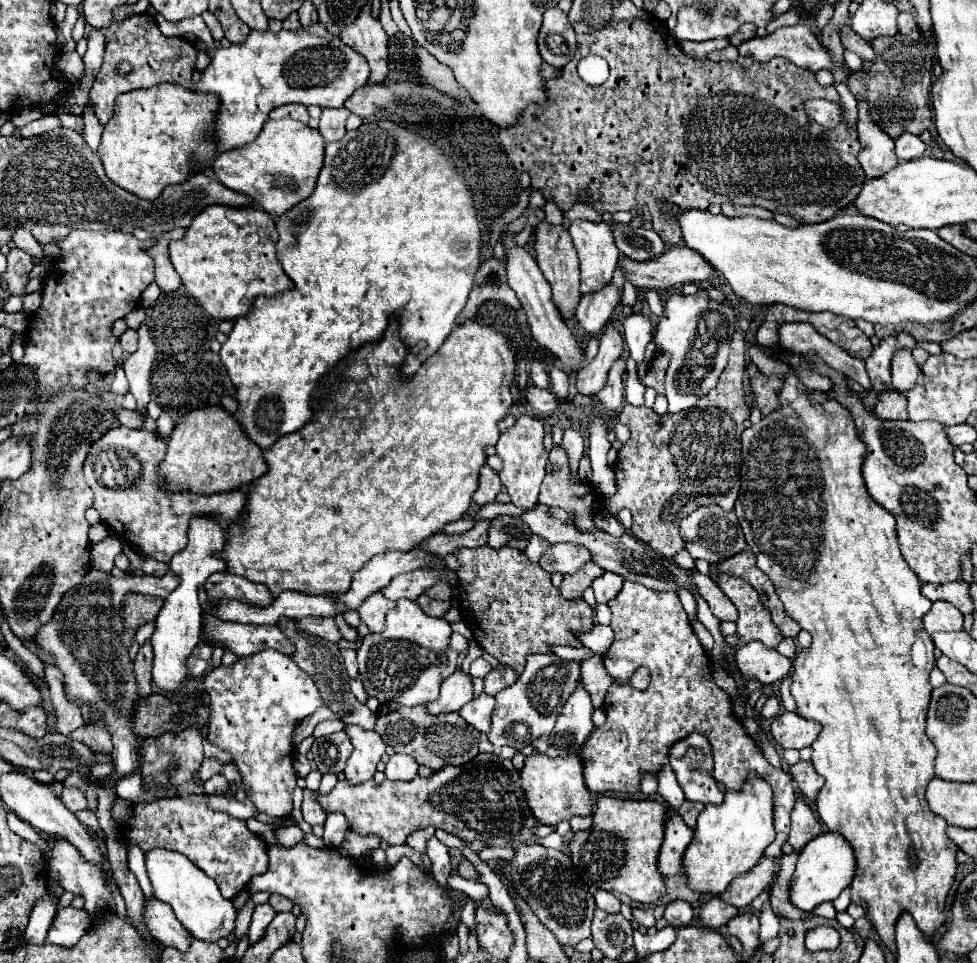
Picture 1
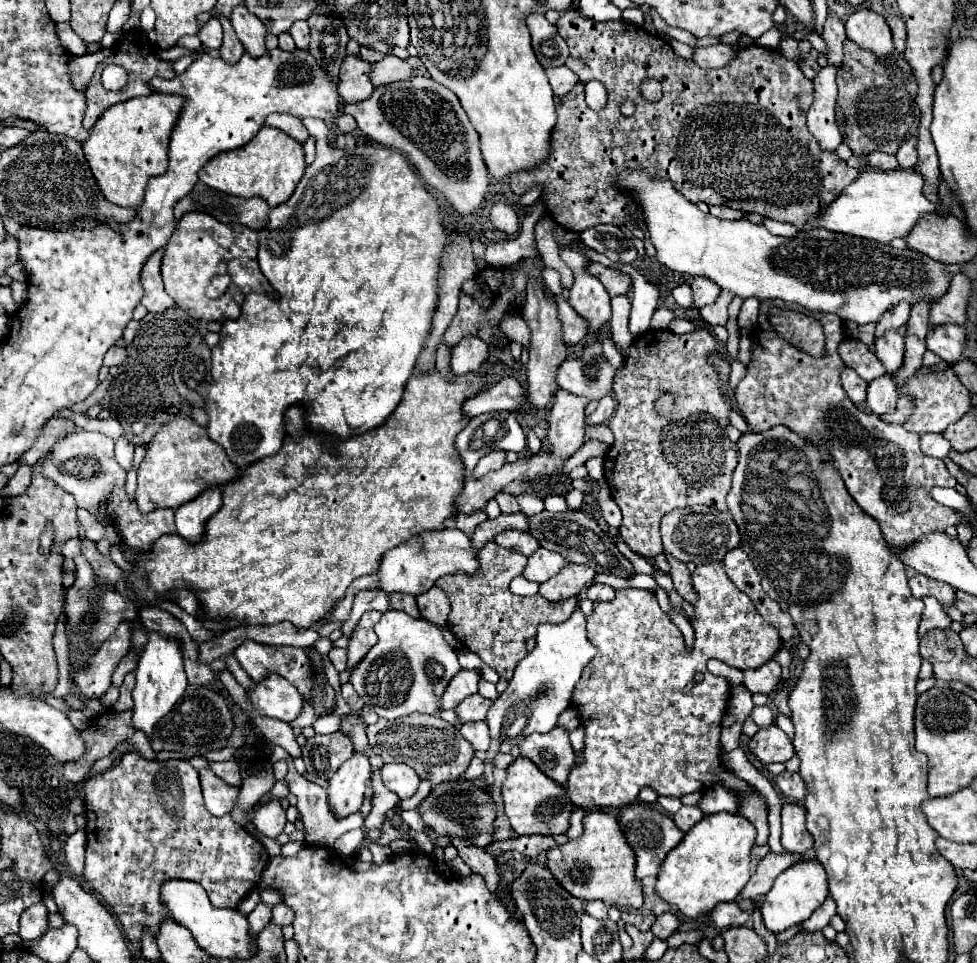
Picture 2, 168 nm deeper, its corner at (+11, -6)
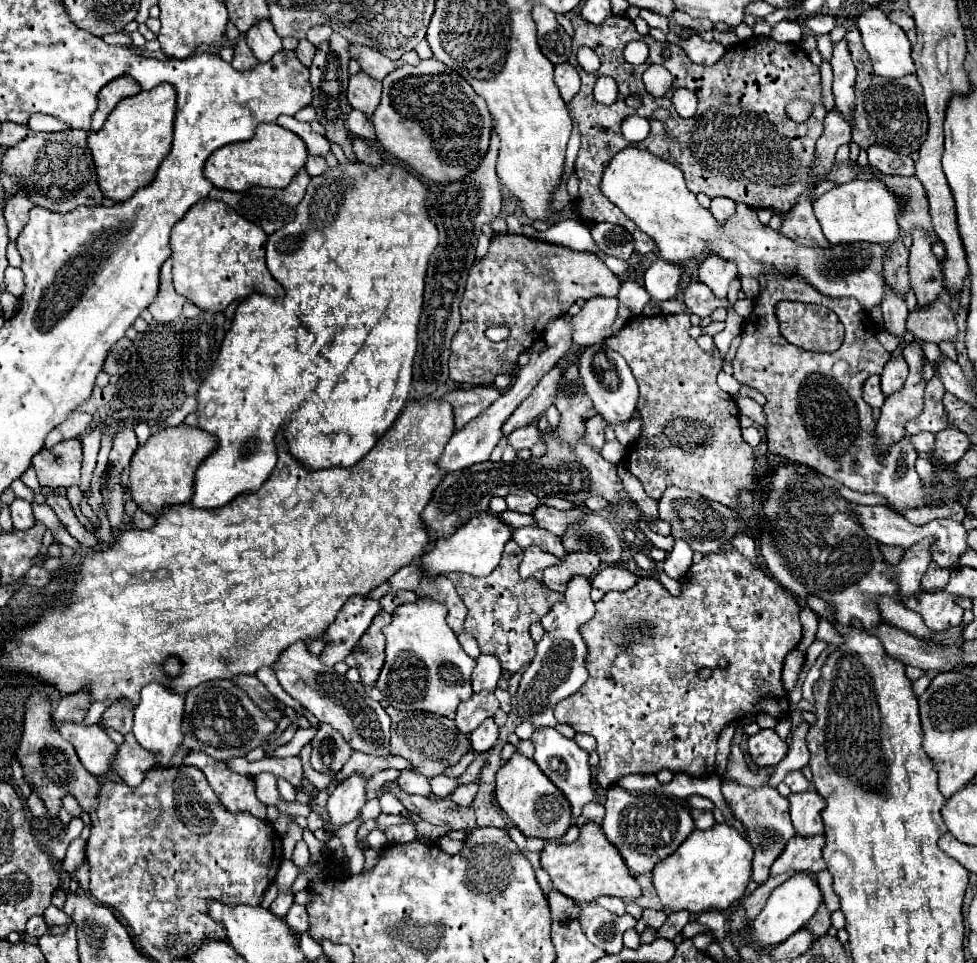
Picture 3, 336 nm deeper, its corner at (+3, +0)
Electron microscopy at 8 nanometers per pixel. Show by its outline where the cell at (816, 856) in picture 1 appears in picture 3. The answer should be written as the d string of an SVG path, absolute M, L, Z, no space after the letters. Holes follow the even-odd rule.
M796 872L788 882L780 884L776 890L772 890L766 906L758 914L758 918L752 922L752 934L756 946L772 946L782 942L784 938L792 936L796 930L800 930L818 910L822 904L822 890L816 882L816 878L808 872Z

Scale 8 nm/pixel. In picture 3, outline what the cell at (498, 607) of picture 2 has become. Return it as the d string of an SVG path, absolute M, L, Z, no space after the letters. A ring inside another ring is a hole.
M510 540L504 548L500 564L492 570L490 576L476 578L476 576L458 572L445 575L454 582L462 602L468 608L468 616L464 620L466 632L476 638L482 654L496 656L502 664L502 668L508 672L518 672L520 668L524 668L526 664L532 662L532 658L536 654L536 644L530 638L528 628L530 628L530 624L540 622L542 616L556 602L560 602L560 598L564 598L564 594L548 590L536 578L522 580L518 576L520 554L524 554L524 550L514 540Z

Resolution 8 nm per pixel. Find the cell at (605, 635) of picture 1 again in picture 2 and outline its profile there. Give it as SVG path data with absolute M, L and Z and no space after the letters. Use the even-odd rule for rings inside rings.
M576 606L564 624L540 624L536 634L536 648L524 660L520 660L512 680L508 682L508 688L488 710L488 728L492 738L516 744L520 738L532 732L550 732L556 726L558 716L570 706L572 690L594 654L596 648L588 644L586 618L580 606Z

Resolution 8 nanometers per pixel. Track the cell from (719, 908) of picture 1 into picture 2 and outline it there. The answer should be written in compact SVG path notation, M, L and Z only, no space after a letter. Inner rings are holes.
M724 902L712 910L712 922L720 930L732 928L732 926L744 926L752 918L752 912L754 912L754 906L750 910L740 910L736 902Z

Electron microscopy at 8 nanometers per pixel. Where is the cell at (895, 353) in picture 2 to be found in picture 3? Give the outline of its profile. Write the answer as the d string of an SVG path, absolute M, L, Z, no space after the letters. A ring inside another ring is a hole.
M886 286L886 296L882 302L882 316L884 316L884 328L892 336L902 338L906 334L908 308L906 308L906 302L890 290L890 286Z

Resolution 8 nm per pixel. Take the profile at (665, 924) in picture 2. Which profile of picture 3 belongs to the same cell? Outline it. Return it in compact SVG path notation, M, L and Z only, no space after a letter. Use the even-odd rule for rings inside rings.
M680 910L680 912L670 912L664 926L660 926L660 930L657 930L657 936L666 940L674 940L678 932L682 932L682 928L688 924L690 920L690 912L686 910Z

